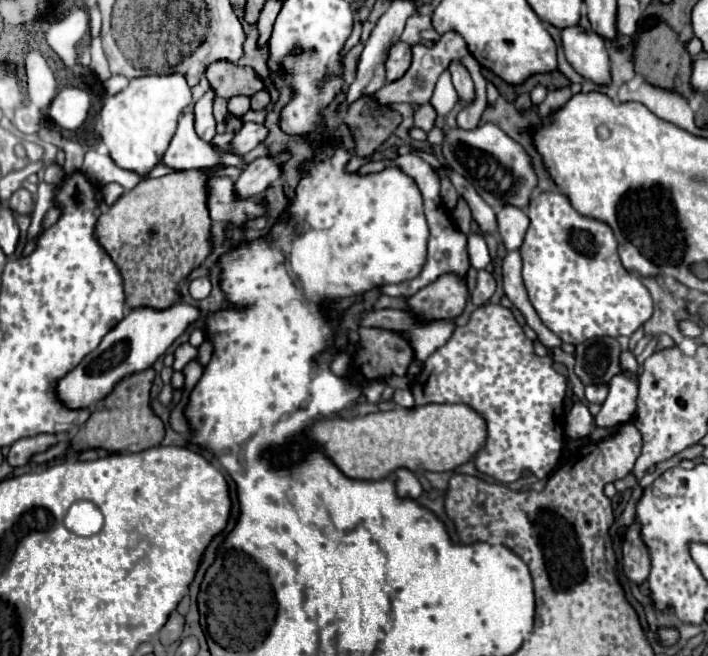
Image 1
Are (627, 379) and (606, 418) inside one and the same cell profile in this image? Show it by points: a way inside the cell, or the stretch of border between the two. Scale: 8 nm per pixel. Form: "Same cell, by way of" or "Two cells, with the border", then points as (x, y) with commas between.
Same cell, by way of (615, 391)

